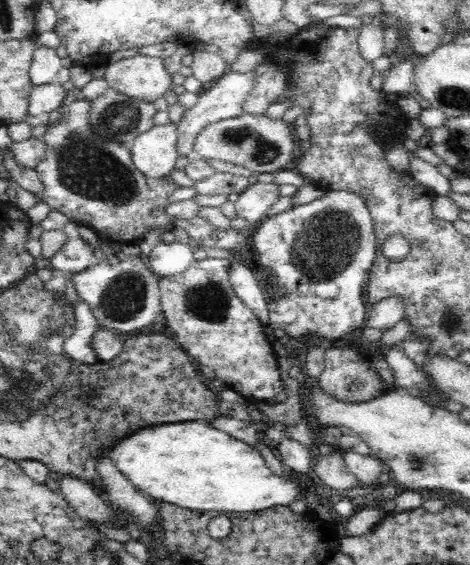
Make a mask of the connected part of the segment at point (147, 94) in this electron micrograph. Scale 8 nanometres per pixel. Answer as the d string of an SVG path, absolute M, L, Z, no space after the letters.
M137 54L133 57L122 58L117 62L109 63L105 68L103 78L108 81L109 88L117 92L130 98L139 98L142 102L154 102L171 90L177 77L168 73L164 59L161 57Z

